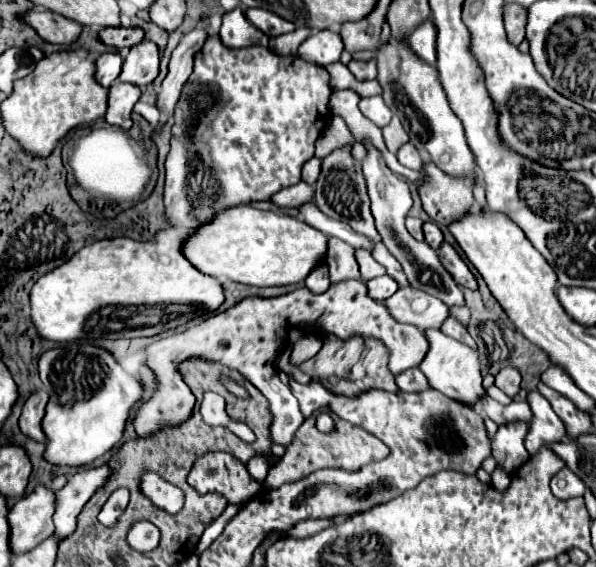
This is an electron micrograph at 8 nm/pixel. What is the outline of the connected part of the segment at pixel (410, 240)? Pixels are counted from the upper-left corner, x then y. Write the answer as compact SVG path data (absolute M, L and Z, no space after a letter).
M364 143L366 149L368 149L368 157L362 161L362 173L366 177L366 185L368 185L368 195L370 195L370 201L372 201L372 215L376 219L376 229L378 233L382 235L382 243L388 247L388 251L400 261L400 265L404 267L404 273L408 275L408 281L412 287L416 289L422 289L426 291L428 295L434 295L438 299L442 299L448 307L454 307L454 305L464 305L464 295L460 291L460 287L454 283L452 275L442 267L442 263L438 261L438 255L432 247L428 247L428 243L420 243L416 241L404 227L404 219L406 219L406 213L408 209L412 207L412 197L410 197L410 189L408 189L408 183L394 175L380 151L376 151L372 145Z

